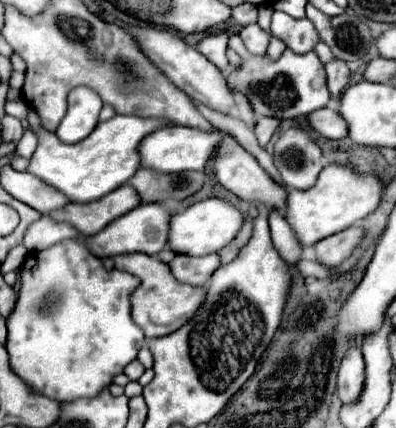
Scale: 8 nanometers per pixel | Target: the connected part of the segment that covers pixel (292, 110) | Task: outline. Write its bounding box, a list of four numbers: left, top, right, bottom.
[229,35,331,119]

